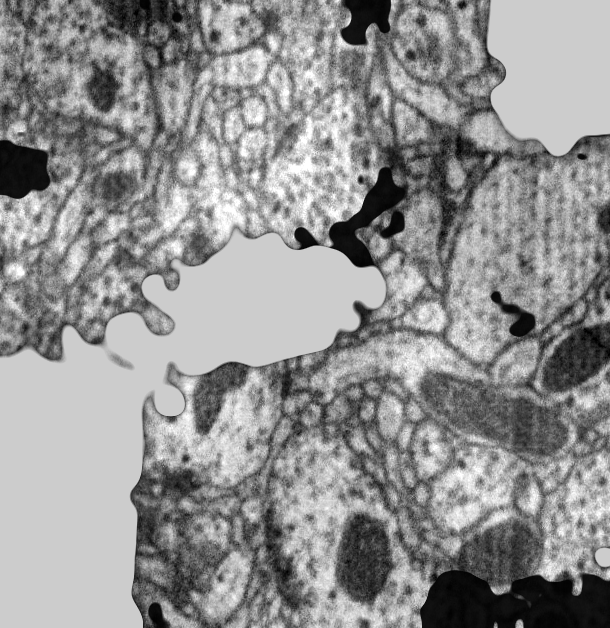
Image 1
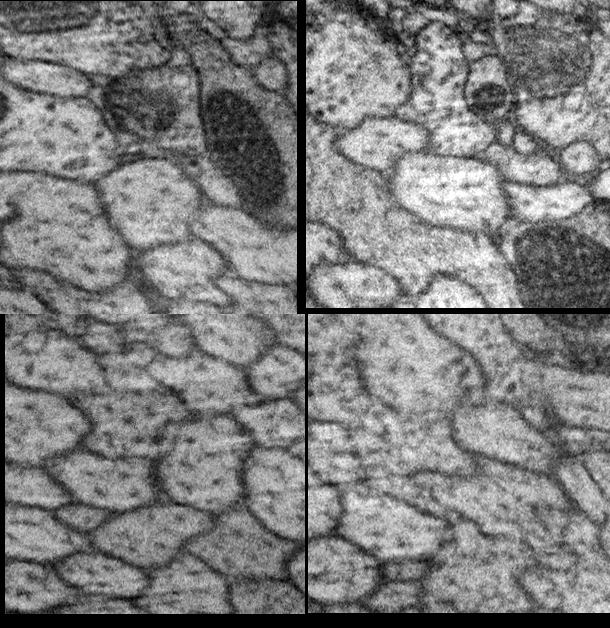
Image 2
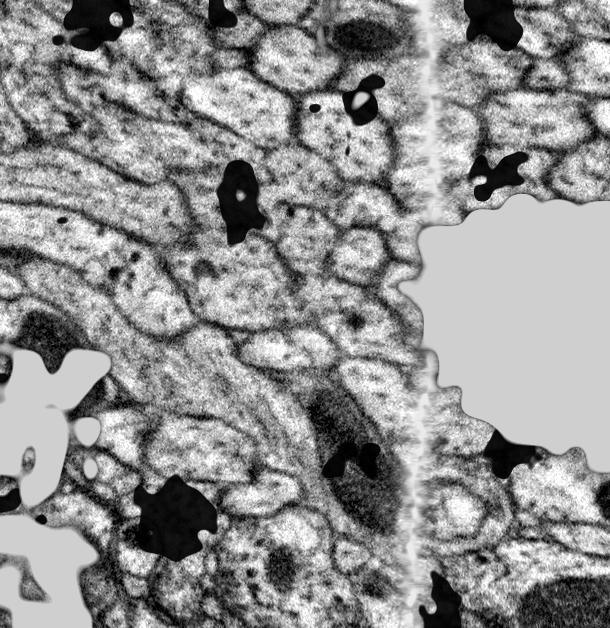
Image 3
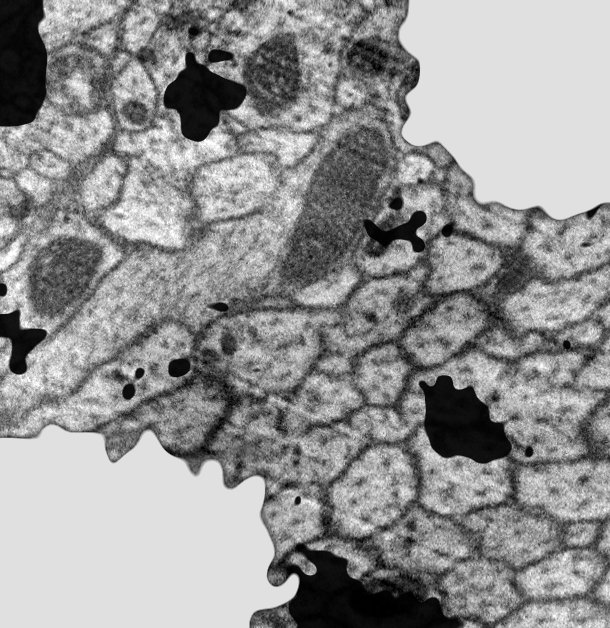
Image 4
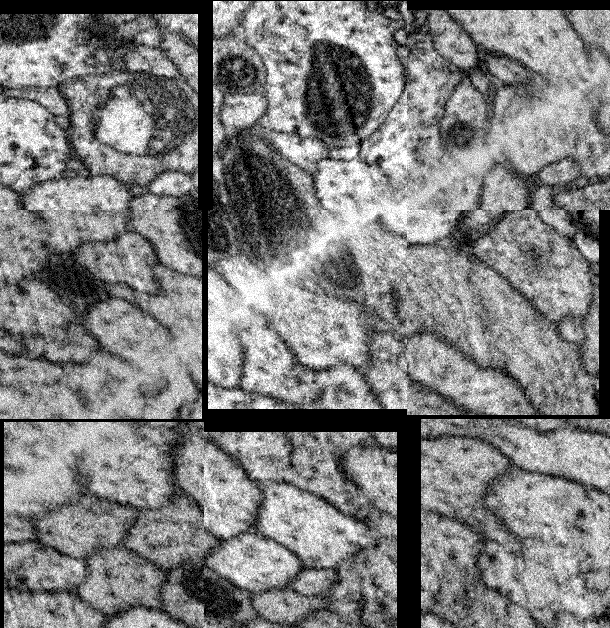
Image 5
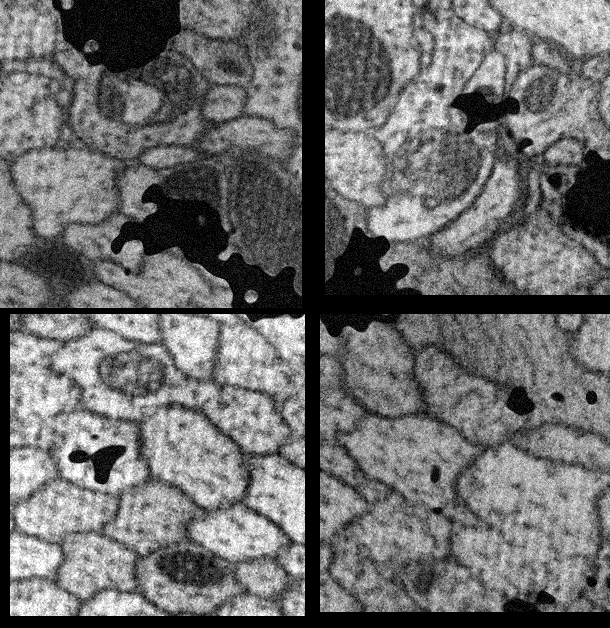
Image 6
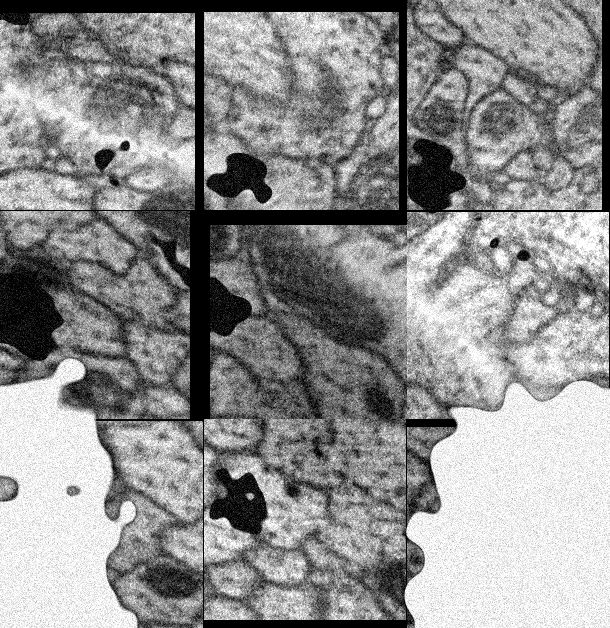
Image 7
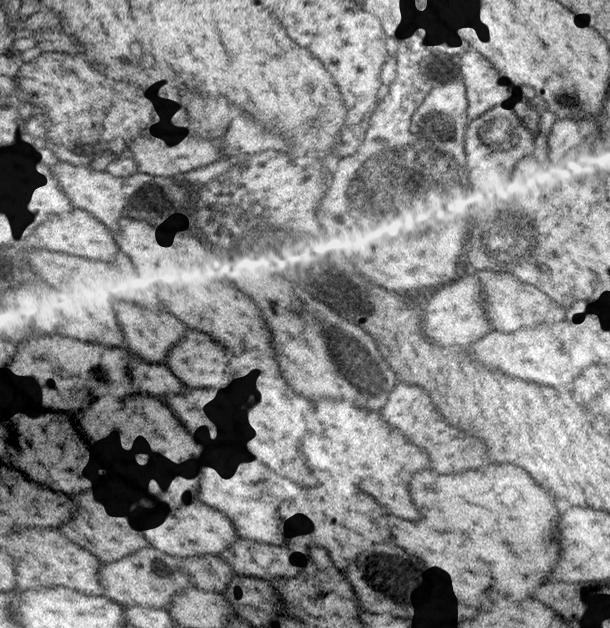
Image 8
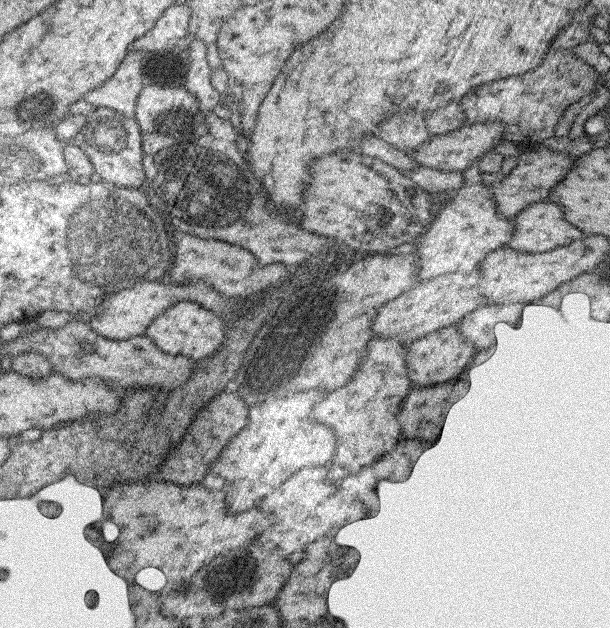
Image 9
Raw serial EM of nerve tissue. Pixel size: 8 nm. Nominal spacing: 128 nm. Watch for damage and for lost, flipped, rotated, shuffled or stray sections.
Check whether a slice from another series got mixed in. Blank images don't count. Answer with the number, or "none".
1

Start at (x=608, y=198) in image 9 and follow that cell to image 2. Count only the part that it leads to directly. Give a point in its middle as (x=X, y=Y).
(x=152, y=201)

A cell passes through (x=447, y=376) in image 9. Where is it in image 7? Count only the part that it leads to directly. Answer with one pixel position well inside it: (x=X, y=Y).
(x=217, y=392)

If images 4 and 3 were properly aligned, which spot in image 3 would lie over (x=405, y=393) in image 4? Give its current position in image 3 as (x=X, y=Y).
(x=405, y=241)

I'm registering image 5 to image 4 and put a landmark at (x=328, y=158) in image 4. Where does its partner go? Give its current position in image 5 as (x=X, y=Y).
(x=283, y=165)

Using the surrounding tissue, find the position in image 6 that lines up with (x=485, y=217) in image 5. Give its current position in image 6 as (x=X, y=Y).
(x=508, y=208)

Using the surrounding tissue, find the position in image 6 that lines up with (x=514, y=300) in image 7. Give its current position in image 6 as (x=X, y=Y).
(x=542, y=283)

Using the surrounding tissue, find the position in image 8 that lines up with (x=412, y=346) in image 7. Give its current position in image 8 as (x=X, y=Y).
(x=415, y=338)

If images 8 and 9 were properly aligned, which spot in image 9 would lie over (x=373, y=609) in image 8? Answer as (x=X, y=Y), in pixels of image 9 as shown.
(x=245, y=612)

